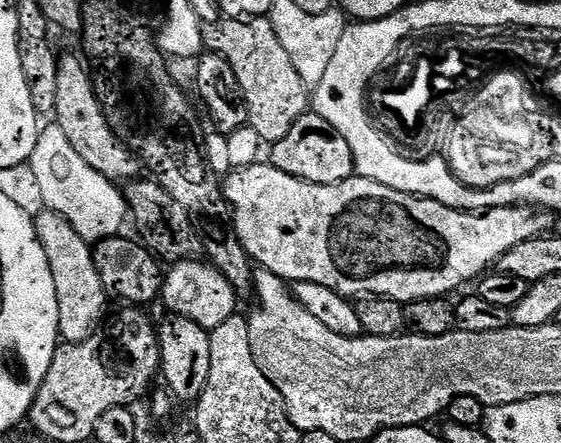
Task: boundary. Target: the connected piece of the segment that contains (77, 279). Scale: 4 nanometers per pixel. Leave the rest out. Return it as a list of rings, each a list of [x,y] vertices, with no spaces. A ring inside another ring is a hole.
[[[41,211],[35,216],[35,223],[39,242],[51,262],[51,278],[55,278],[55,294],[59,298],[60,339],[67,344],[78,344],[98,331],[106,319],[107,297],[103,282],[99,282],[99,274],[95,270],[93,249],[90,241],[75,234],[71,222],[59,214]]]

